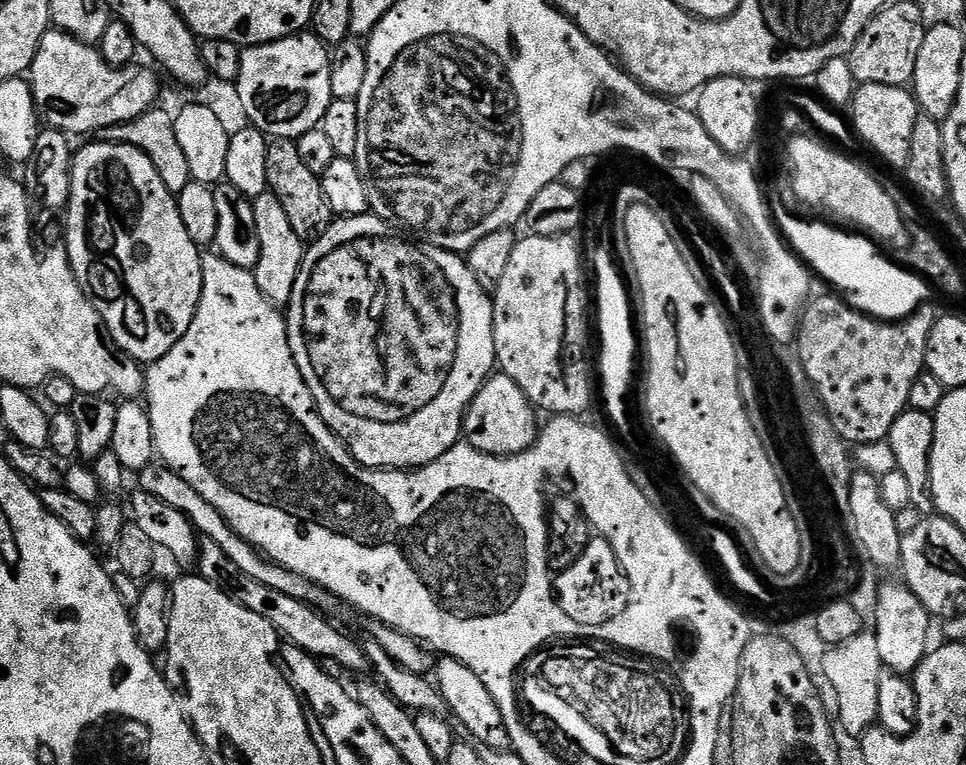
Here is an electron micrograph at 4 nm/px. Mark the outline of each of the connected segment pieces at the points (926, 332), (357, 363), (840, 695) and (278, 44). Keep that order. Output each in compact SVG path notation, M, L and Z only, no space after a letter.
M820 296L805 307L794 341L794 349L800 355L797 356L798 362L806 370L812 389L820 395L830 422L834 422L834 430L838 430L845 444L859 446L882 442L887 440L890 426L894 426L900 415L908 411L910 389L926 371L926 342L930 342L930 330L937 322L938 312L929 306L921 306L911 316L889 322L873 318L859 308L853 308L847 299L836 296Z
M375 214L333 219L326 234L307 245L304 261L294 282L292 297L286 305L290 350L294 354L298 370L302 370L302 378L314 398L316 410L333 434L348 447L353 458L367 468L411 470L425 468L430 462L442 458L442 454L446 454L461 439L464 412L470 406L474 394L478 394L480 387L497 367L492 296L480 285L478 278L474 278L463 255L448 252L445 248L424 248L419 248L400 236L392 236L387 222L379 220Z
M861 630L854 638L831 645L824 656L824 676L840 707L840 724L853 738L859 738L877 723L878 678L882 671L875 631Z
M308 30L243 49L234 88L248 115L247 123L278 140L299 141L311 128L319 129L333 101L331 66L329 45Z

